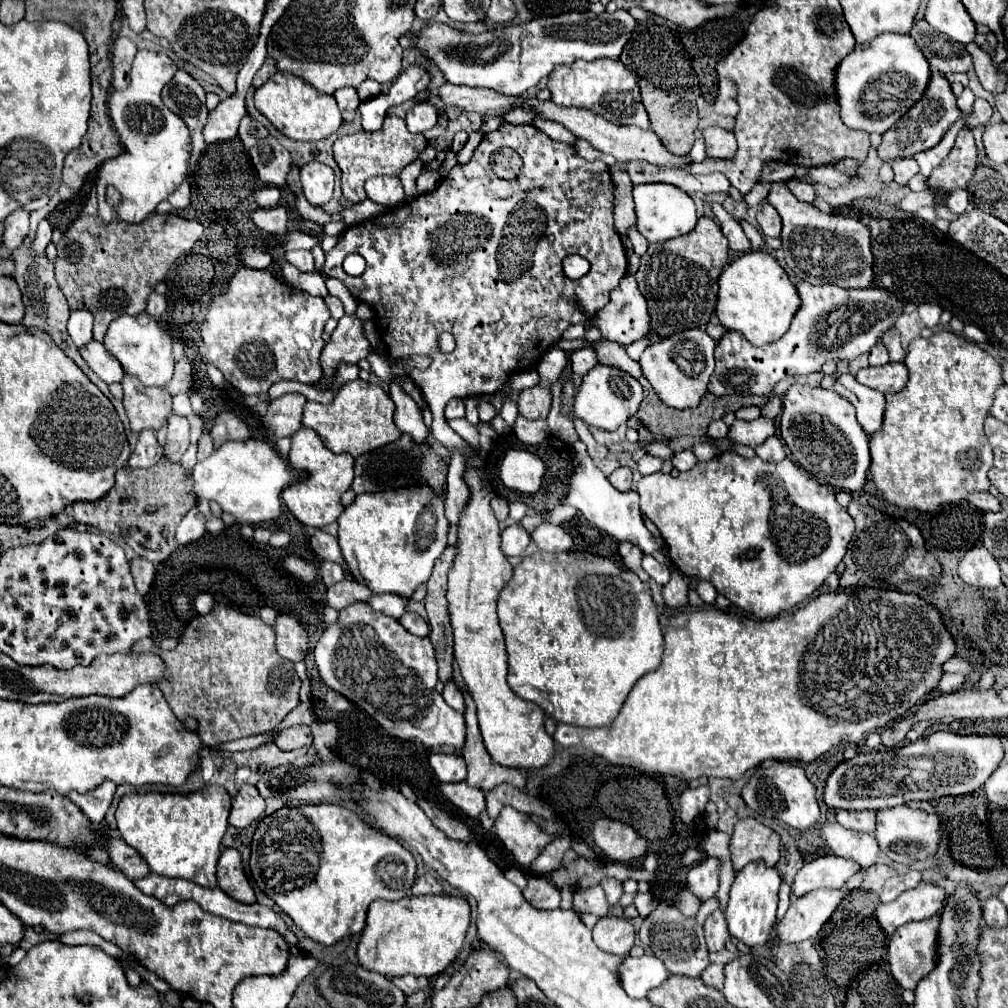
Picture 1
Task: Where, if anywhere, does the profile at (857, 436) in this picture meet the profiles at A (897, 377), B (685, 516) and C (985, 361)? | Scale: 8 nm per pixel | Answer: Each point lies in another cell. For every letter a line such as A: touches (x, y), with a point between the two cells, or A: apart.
A: apart
B: touches (813, 477)
C: touches (870, 457)

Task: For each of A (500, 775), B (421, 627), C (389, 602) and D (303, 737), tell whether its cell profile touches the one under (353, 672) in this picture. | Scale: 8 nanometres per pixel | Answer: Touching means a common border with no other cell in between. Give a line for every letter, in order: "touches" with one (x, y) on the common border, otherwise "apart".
A: touches (466, 730)
B: touches (411, 632)
C: touches (380, 611)
D: apart

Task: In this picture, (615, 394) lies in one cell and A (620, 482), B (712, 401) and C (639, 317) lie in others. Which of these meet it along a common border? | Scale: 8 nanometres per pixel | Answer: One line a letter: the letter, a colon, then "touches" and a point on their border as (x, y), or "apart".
A: apart
B: touches (642, 396)
C: apart

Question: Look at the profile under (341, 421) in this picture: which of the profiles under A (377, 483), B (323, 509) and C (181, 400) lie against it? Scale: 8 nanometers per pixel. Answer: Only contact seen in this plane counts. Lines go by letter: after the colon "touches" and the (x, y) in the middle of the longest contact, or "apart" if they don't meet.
A: touches (379, 447)
B: touches (325, 445)
C: apart

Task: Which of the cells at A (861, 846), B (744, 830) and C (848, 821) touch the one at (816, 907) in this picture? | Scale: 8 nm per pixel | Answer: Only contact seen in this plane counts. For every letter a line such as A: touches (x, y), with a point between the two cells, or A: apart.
A: apart
B: apart
C: apart

